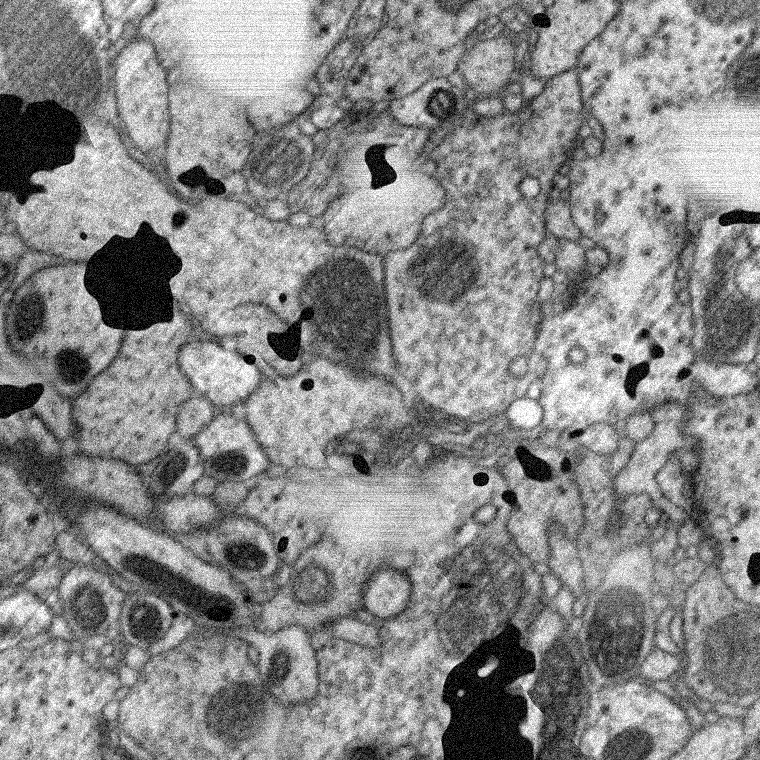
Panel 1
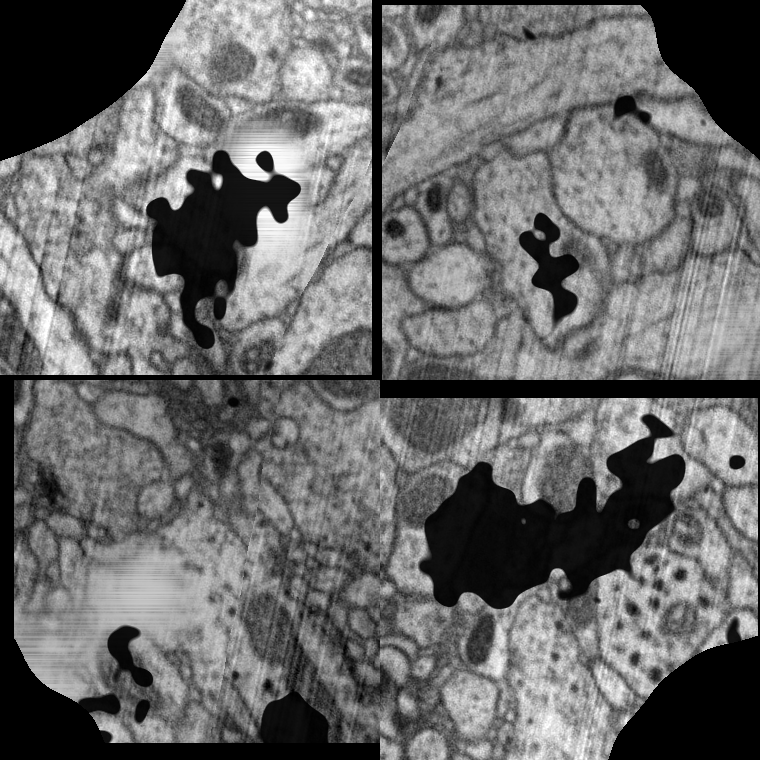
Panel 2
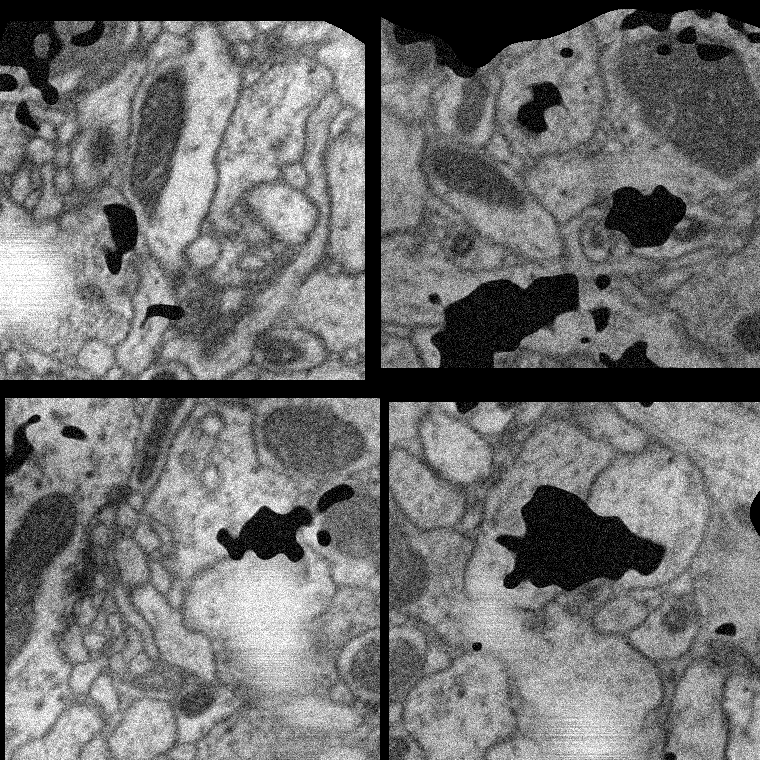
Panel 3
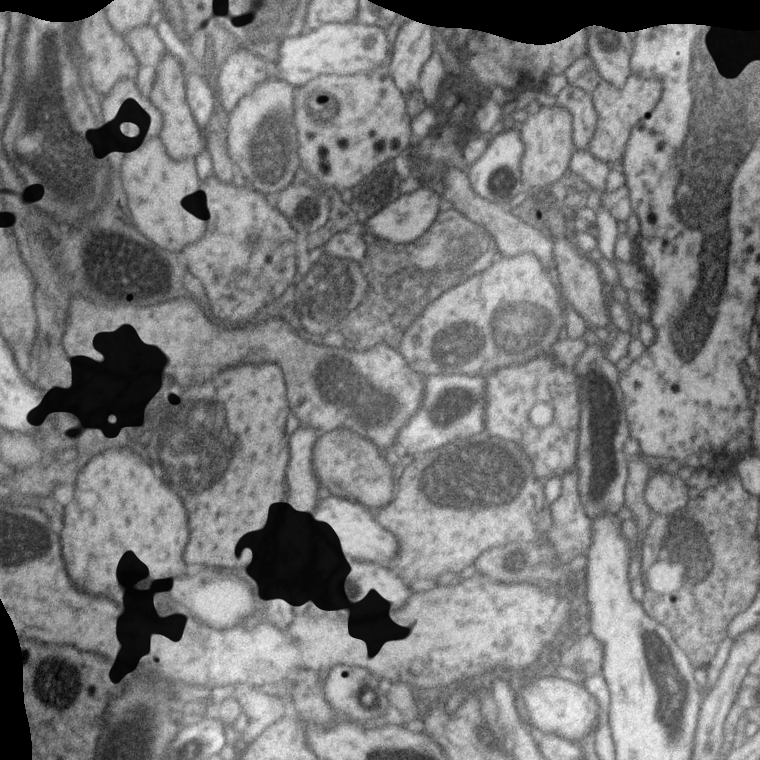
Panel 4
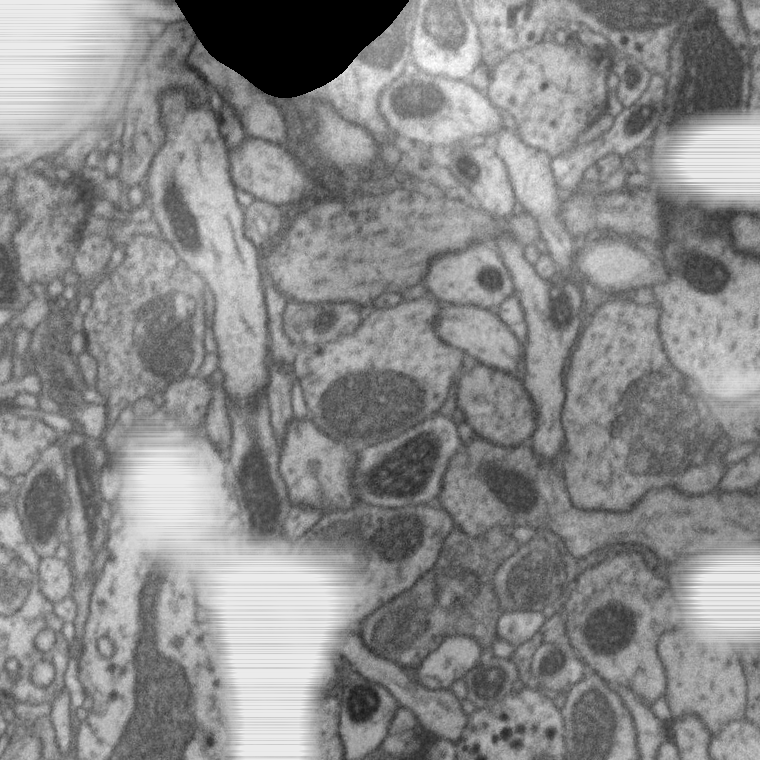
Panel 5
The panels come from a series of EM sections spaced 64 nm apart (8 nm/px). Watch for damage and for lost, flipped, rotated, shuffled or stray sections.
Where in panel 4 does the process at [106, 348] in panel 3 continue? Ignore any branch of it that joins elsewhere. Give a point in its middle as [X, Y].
[666, 495]

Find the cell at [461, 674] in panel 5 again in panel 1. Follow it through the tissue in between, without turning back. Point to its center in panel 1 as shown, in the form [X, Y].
[278, 106]

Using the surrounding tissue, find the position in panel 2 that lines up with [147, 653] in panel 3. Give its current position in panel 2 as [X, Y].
[410, 657]

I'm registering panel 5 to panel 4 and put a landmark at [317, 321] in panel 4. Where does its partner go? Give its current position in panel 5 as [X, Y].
[540, 550]

